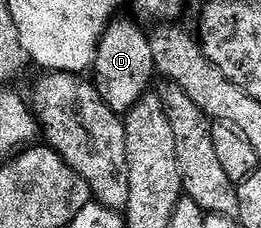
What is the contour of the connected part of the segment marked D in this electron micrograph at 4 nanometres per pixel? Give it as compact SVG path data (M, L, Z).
M114 19L109 22L105 33L97 42L97 54L91 70L99 95L107 106L120 115L128 113L131 107L135 107L135 103L139 103L144 93L150 92L152 85L149 84L155 78L149 33L141 30L142 26L136 20L133 21Z

